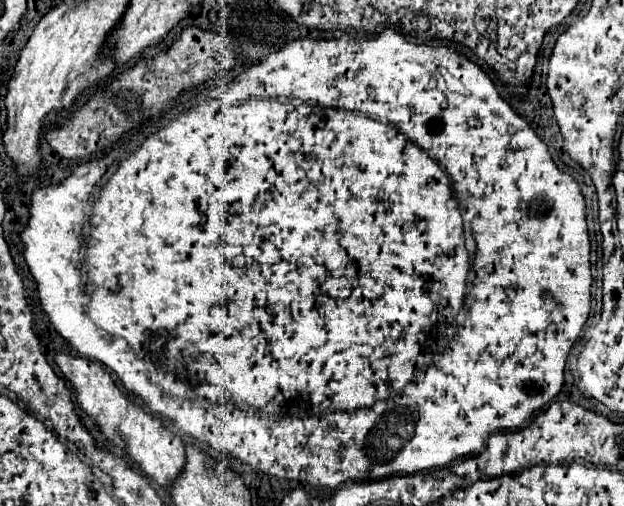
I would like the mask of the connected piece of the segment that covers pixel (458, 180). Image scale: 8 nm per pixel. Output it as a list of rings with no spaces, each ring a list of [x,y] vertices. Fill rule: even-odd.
[[[385,28],[385,30],[383,30],[383,32],[381,32],[381,34],[379,34],[379,38],[367,38],[367,40],[363,40],[363,42],[359,42],[359,40],[355,40],[355,38],[351,38],[351,36],[347,36],[347,34],[343,34],[343,36],[339,36],[339,38],[331,38],[331,40],[313,40],[313,38],[305,38],[305,40],[293,40],[293,42],[289,42],[289,44],[287,44],[287,46],[285,46],[285,48],[281,48],[281,50],[279,50],[279,52],[275,52],[275,54],[269,54],[269,56],[265,56],[265,58],[263,58],[263,60],[261,60],[261,62],[259,62],[259,64],[257,64],[257,66],[251,66],[251,68],[249,68],[249,70],[245,70],[245,72],[243,72],[243,74],[241,74],[241,76],[239,76],[239,78],[237,78],[237,80],[235,80],[235,82],[233,82],[233,84],[228,84],[228,85],[226,85],[226,86],[216,86],[216,87],[214,87],[214,88],[213,88],[213,89],[208,89],[208,88],[207,88],[207,89],[206,89],[206,87],[204,87],[204,86],[202,86],[202,87],[201,87],[201,88],[200,88],[200,92],[201,92],[201,97],[200,97],[200,99],[199,99],[199,101],[198,101],[198,104],[197,104],[197,108],[195,108],[195,110],[189,110],[189,112],[183,112],[183,114],[179,114],[179,115],[178,115],[178,117],[177,117],[177,120],[173,120],[173,122],[169,122],[169,124],[167,124],[167,126],[165,126],[165,128],[161,128],[161,130],[159,130],[159,132],[157,132],[157,134],[153,134],[153,136],[149,136],[149,138],[145,138],[145,139],[143,139],[143,140],[141,140],[141,142],[139,142],[139,143],[136,143],[136,144],[135,144],[135,143],[134,143],[134,142],[128,142],[128,135],[127,135],[127,136],[126,136],[126,135],[125,135],[125,136],[124,136],[124,137],[125,137],[125,138],[123,138],[123,140],[122,140],[122,141],[121,141],[121,142],[120,142],[120,143],[119,143],[119,144],[118,144],[118,145],[115,145],[115,148],[113,148],[113,150],[111,150],[111,152],[109,152],[109,154],[107,154],[107,156],[105,156],[105,158],[99,158],[99,160],[91,160],[91,162],[87,162],[87,164],[81,164],[81,166],[79,166],[79,168],[77,168],[77,170],[75,170],[75,172],[73,172],[73,174],[71,174],[71,176],[69,176],[69,178],[65,178],[65,180],[63,180],[63,182],[59,182],[59,184],[57,184],[57,186],[45,186],[45,188],[39,188],[39,190],[35,190],[35,194],[33,194],[33,196],[31,196],[31,210],[29,210],[29,212],[31,212],[31,218],[29,218],[29,224],[27,224],[27,228],[25,228],[25,230],[23,230],[23,232],[21,232],[21,240],[23,240],[23,244],[25,244],[25,260],[27,260],[27,264],[29,264],[29,270],[31,270],[31,274],[33,274],[33,276],[35,276],[35,280],[37,280],[37,290],[39,290],[39,298],[41,298],[41,304],[43,304],[43,310],[45,310],[45,312],[47,312],[47,316],[49,316],[49,320],[51,320],[51,326],[53,326],[53,328],[55,328],[55,330],[57,330],[57,332],[59,332],[59,334],[61,334],[61,336],[63,336],[63,338],[65,338],[65,340],[67,340],[67,342],[69,342],[69,344],[71,344],[71,346],[73,346],[73,348],[75,348],[75,350],[77,350],[77,352],[79,352],[79,354],[81,354],[81,356],[85,356],[85,358],[91,358],[91,360],[99,360],[99,362],[101,362],[101,364],[105,364],[105,366],[107,366],[107,368],[111,368],[111,370],[113,370],[113,372],[115,372],[115,374],[117,374],[117,376],[119,376],[119,380],[121,380],[121,382],[123,382],[123,386],[125,386],[125,388],[127,388],[127,390],[129,390],[129,392],[133,392],[133,394],[135,394],[135,396],[138,396],[138,397],[140,397],[140,398],[143,398],[143,402],[145,402],[145,404],[147,404],[147,408],[149,408],[149,410],[151,410],[151,412],[153,412],[153,414],[155,414],[155,416],[159,416],[159,418],[163,418],[163,420],[165,420],[165,418],[169,418],[169,420],[173,420],[173,422],[175,422],[175,424],[177,424],[177,428],[179,428],[179,430],[181,430],[181,432],[185,432],[185,434],[189,434],[189,436],[191,436],[191,438],[195,438],[195,440],[199,440],[199,442],[203,442],[203,444],[207,444],[207,446],[211,446],[211,448],[213,448],[213,450],[217,450],[217,452],[229,452],[229,454],[231,454],[231,456],[239,456],[239,458],[241,458],[241,460],[243,460],[243,462],[245,462],[245,464],[249,464],[249,466],[251,466],[251,468],[255,468],[255,470],[263,470],[263,472],[267,472],[267,474],[271,474],[271,476],[275,476],[275,478],[285,478],[285,480],[297,480],[297,482],[305,482],[305,484],[309,484],[309,486],[313,486],[313,488],[317,488],[317,490],[335,490],[335,488],[337,488],[337,486],[341,486],[341,484],[343,484],[343,482],[347,482],[347,480],[377,480],[377,478],[387,478],[387,476],[395,476],[395,474],[415,474],[415,472],[421,472],[421,470],[429,470],[429,468],[435,468],[435,466],[447,466],[447,464],[451,464],[451,462],[455,462],[455,460],[463,460],[463,458],[467,458],[467,457],[470,457],[470,456],[477,456],[477,454],[480,454],[480,453],[481,453],[481,450],[485,450],[485,448],[487,448],[487,441],[488,441],[488,439],[489,439],[489,438],[490,438],[490,437],[491,437],[491,436],[492,436],[492,435],[494,435],[494,434],[498,434],[498,433],[499,433],[499,432],[501,432],[501,431],[503,431],[503,430],[507,430],[507,431],[514,431],[514,432],[517,432],[517,430],[521,430],[521,428],[526,428],[526,426],[525,426],[525,420],[529,420],[529,418],[531,418],[531,416],[533,416],[533,412],[537,412],[537,410],[541,410],[541,408],[545,408],[545,406],[547,406],[547,404],[549,404],[549,402],[551,402],[551,400],[553,400],[553,398],[555,398],[555,396],[557,396],[557,394],[559,394],[559,390],[561,390],[561,386],[563,386],[563,378],[565,378],[565,362],[567,362],[567,354],[569,354],[569,350],[571,350],[571,346],[573,346],[573,342],[575,342],[575,340],[577,340],[577,336],[579,336],[579,332],[581,332],[581,328],[583,328],[583,324],[585,324],[585,322],[587,322],[587,318],[589,318],[589,310],[591,310],[591,292],[589,292],[589,288],[591,288],[591,268],[589,268],[589,252],[591,252],[591,244],[589,244],[589,234],[587,234],[587,222],[585,222],[585,202],[583,202],[583,196],[581,196],[581,190],[579,190],[579,186],[577,186],[577,182],[575,182],[575,180],[573,180],[573,178],[571,178],[571,176],[569,176],[569,174],[565,174],[565,172],[561,172],[561,170],[559,170],[559,168],[557,168],[557,166],[555,166],[555,162],[553,162],[553,160],[551,160],[551,154],[549,154],[549,152],[547,152],[547,146],[545,146],[545,144],[543,144],[543,142],[541,142],[541,140],[539,140],[539,136],[537,136],[537,134],[535,134],[535,132],[533,132],[533,130],[531,130],[531,126],[529,126],[529,124],[527,124],[527,122],[525,122],[525,120],[523,120],[523,118],[521,118],[521,116],[517,116],[517,114],[515,114],[515,110],[513,110],[513,108],[511,108],[511,106],[509,106],[509,102],[505,102],[505,100],[503,100],[503,98],[501,98],[501,96],[499,96],[499,92],[497,92],[497,86],[495,86],[495,84],[493,84],[493,80],[491,80],[491,78],[489,78],[489,76],[487,76],[487,74],[485,74],[485,72],[483,72],[483,70],[481,70],[481,68],[479,68],[479,66],[477,66],[477,64],[473,64],[473,62],[469,62],[469,60],[467,60],[467,58],[463,58],[463,56],[461,56],[461,54],[459,54],[459,52],[457,52],[457,50],[455,50],[455,48],[447,48],[447,46],[439,46],[439,48],[435,48],[435,46],[417,46],[417,44],[411,44],[411,42],[407,42],[407,40],[405,40],[405,38],[403,38],[403,36],[401,36],[401,34],[399,34],[399,32],[397,32],[397,30],[393,30],[393,28]],[[277,98],[291,98],[291,100],[301,100],[301,102],[285,102],[285,104],[281,104],[281,102],[277,102]],[[113,162],[121,162],[121,164],[119,164],[119,166],[117,166],[117,170],[115,170],[115,174],[113,174],[113,176],[111,176],[111,178],[109,178],[109,182],[107,182],[107,184],[105,184],[105,186],[103,186],[103,188],[101,188],[101,187],[102,187],[102,185],[103,185],[103,183],[104,183],[104,182],[105,182],[105,178],[107,178],[107,176],[105,176],[105,174],[107,174],[107,170],[109,170],[109,168],[111,168],[111,164],[113,164]],[[91,204],[93,204],[93,210],[91,210],[91,234],[89,234],[89,242],[87,242],[87,234],[86,234],[86,230],[87,230],[87,228],[88,228],[88,226],[89,226],[89,214],[87,214],[87,210],[89,210],[89,208],[91,208]],[[463,222],[465,222],[465,224],[469,224],[469,228],[471,228],[471,236],[473,236],[473,240],[475,240],[475,244],[477,244],[477,252],[475,252],[475,254],[473,254],[473,256],[471,256],[471,268],[473,268],[473,272],[475,272],[475,278],[473,278],[473,282],[471,282],[471,290],[469,290],[469,292],[467,292],[467,296],[465,296],[465,290],[467,290],[467,274],[469,274],[469,252],[467,252],[467,250],[465,250],[465,244],[463,244]],[[463,302],[465,302],[465,312],[467,312],[467,318],[465,318],[465,320],[463,320],[463,322],[461,322],[461,326],[459,326],[459,328],[457,328],[457,324],[453,324],[453,320],[455,320],[455,318],[457,318],[457,314],[459,314],[459,310],[461,310],[461,308],[463,308]],[[447,342],[451,342],[451,344],[449,344],[449,348],[447,348],[447,350],[445,350],[445,352],[443,352],[443,354],[439,354],[439,350],[441,350],[441,348],[445,348],[445,346],[447,346]],[[327,408],[329,408],[329,410],[357,410],[357,408],[361,408],[361,412],[323,412],[323,414],[321,414],[321,416],[309,416],[309,412],[313,412],[313,414],[319,414],[319,412],[321,412],[321,410],[327,410]],[[285,414],[297,414],[297,416],[301,416],[301,414],[307,414],[307,416],[301,416],[301,418],[299,418],[299,420],[291,420],[291,416],[285,416]]]

